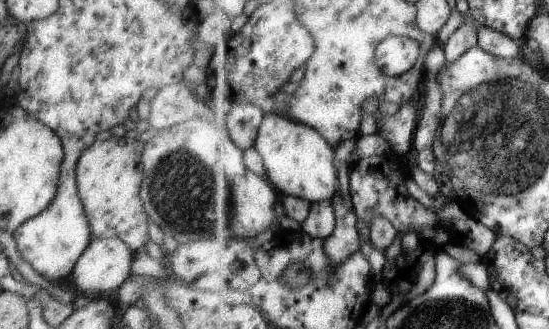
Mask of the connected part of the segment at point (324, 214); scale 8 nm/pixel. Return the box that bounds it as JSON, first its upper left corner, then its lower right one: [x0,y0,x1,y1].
[301,200,338,241]

